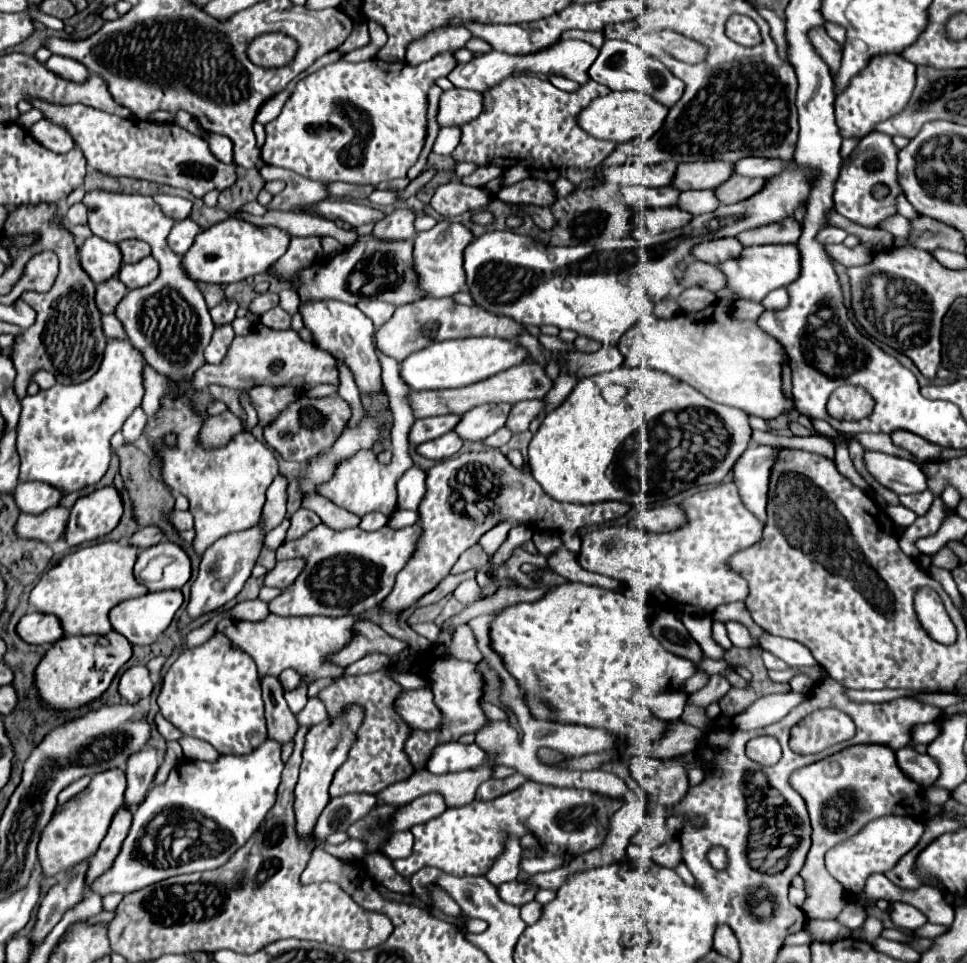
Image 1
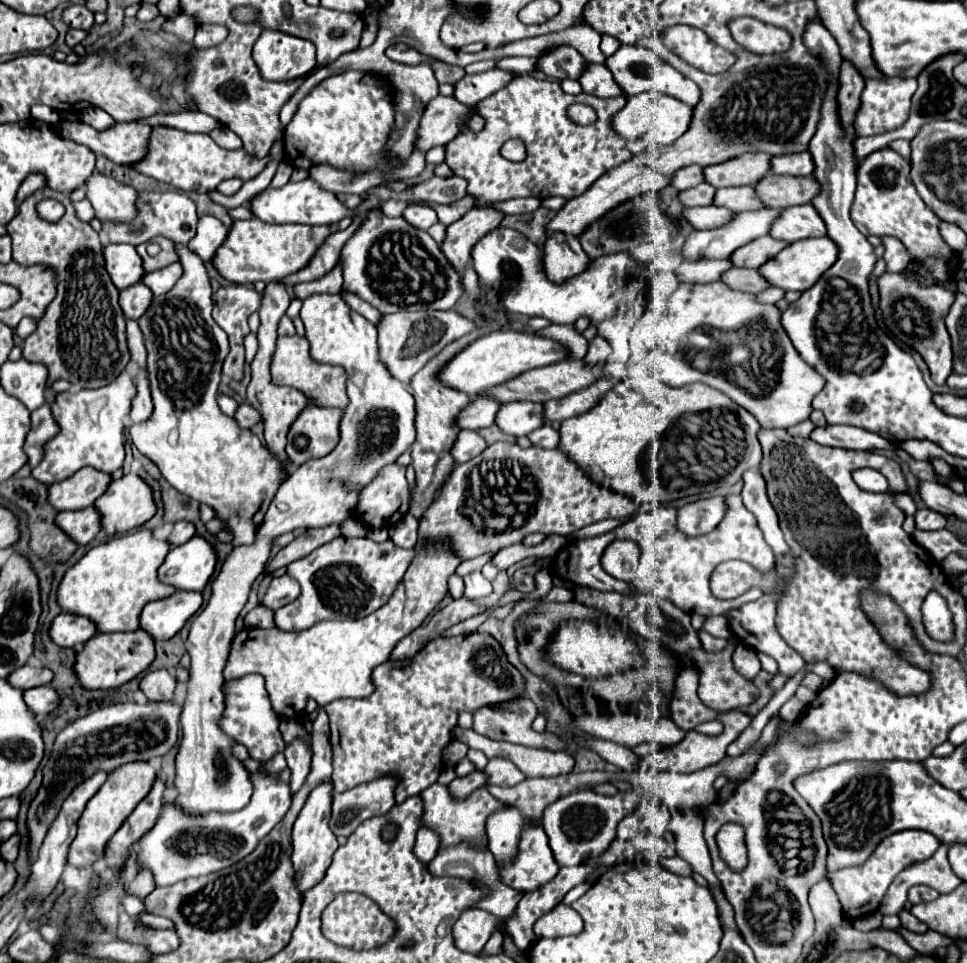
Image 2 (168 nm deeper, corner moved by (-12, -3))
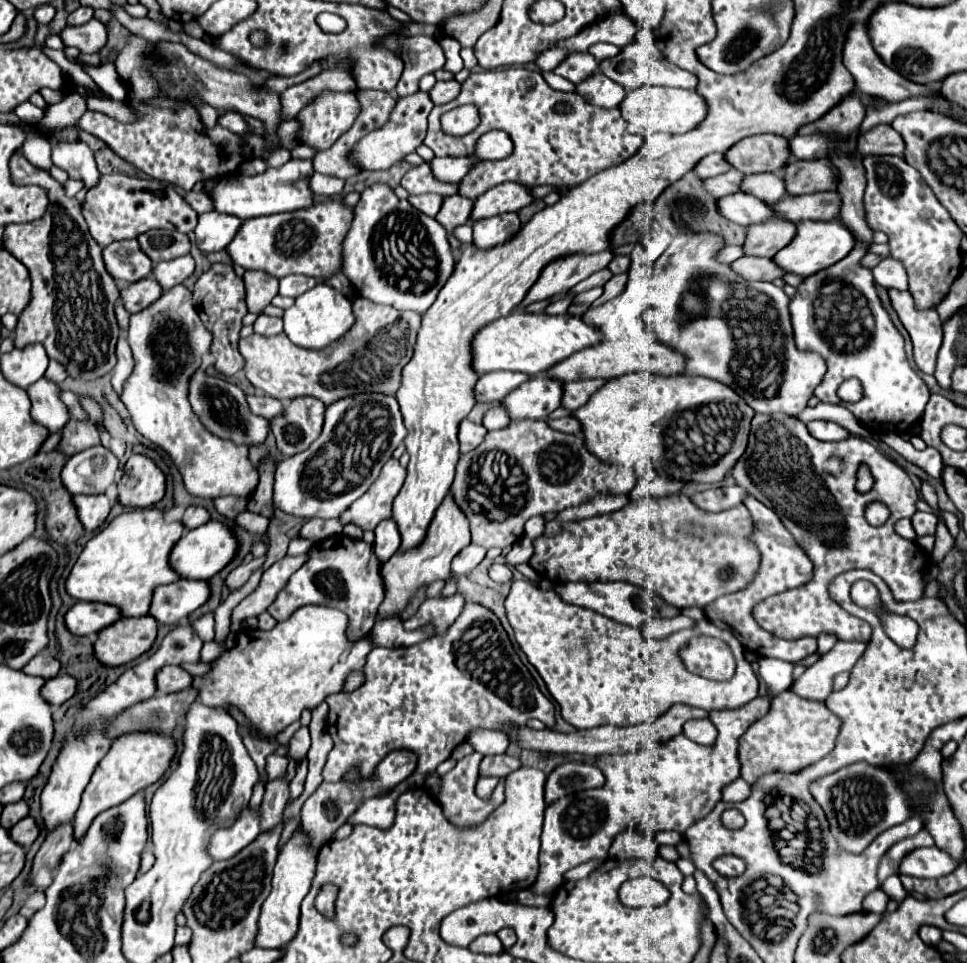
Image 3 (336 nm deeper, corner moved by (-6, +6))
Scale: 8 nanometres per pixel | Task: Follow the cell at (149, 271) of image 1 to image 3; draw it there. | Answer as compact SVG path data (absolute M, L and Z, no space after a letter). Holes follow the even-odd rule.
M189 254L173 258L169 262L159 262L153 266L153 278L159 282L159 286L163 290L169 290L173 286L177 286L179 282L183 282L195 268L195 262Z

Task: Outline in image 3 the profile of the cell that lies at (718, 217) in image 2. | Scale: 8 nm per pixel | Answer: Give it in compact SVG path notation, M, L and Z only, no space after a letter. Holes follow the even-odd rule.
M743 192L737 194L729 194L717 200L717 212L741 226L749 226L749 224L757 224L763 220L769 220L771 214L771 206L757 202L757 198L751 198Z

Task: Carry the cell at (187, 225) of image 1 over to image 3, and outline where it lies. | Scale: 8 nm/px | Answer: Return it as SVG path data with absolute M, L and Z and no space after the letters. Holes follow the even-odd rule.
M205 212L199 214L199 222L195 226L195 244L201 252L217 252L231 242L237 228L241 224L241 218L235 218L231 214L221 212Z

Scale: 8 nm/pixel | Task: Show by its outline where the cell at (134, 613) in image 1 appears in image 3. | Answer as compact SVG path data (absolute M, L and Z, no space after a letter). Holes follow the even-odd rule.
M183 580L159 586L153 594L149 614L159 624L177 624L197 610L209 598L209 586L203 580Z

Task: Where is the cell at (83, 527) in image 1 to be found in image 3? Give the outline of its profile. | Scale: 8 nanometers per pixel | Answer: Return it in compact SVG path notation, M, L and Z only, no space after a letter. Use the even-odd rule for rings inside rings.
M133 454L125 468L123 478L117 482L117 500L129 508L155 506L165 494L165 476L145 456Z

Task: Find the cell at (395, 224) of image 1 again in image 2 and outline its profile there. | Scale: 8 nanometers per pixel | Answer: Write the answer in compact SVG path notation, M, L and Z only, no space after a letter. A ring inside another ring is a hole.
M409 205L405 211L403 211L403 217L419 227L419 229L429 229L431 225L437 223L437 213L431 209L431 207L423 207L423 205Z

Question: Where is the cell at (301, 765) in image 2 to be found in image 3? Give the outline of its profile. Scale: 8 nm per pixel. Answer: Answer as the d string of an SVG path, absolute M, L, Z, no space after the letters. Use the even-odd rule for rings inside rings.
M287 774L275 780L269 780L265 786L265 796L261 804L261 830L269 830L275 822L281 822L283 808L289 800L289 780Z

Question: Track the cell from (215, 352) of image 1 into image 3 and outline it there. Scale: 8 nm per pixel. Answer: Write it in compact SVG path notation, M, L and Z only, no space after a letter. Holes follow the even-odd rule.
M213 264L197 282L193 288L193 302L199 310L199 316L203 316L205 326L213 332L213 346L211 354L215 356L215 368L223 376L233 376L243 368L243 356L237 350L239 342L239 330L241 330L241 318L247 314L245 306L245 284L243 280L233 272L233 266L229 264Z

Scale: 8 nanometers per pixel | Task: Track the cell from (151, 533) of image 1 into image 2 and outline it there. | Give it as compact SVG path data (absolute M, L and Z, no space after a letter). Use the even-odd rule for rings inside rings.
M179 521L179 523L175 523L175 529L169 537L169 543L177 547L177 545L183 545L185 541L189 541L193 535L195 535L195 525L187 523L187 521Z

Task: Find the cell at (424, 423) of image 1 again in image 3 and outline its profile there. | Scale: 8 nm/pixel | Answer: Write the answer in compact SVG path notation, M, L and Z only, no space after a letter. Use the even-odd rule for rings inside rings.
M511 372L483 374L475 384L475 400L481 404L501 402L511 390L515 390L519 384L527 380L529 380L527 374L511 374Z

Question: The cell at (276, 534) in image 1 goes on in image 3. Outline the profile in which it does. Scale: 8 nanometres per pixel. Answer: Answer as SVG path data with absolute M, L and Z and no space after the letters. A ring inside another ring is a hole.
M245 510L245 512L241 512L235 520L233 520L237 526L241 526L241 528L245 528L247 532L251 532L251 534L267 534L267 528L269 528L269 520L267 518L261 518L259 514L255 514L255 512L251 512L251 510Z

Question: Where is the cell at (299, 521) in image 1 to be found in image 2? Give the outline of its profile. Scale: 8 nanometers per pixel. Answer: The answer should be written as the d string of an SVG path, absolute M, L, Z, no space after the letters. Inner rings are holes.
M329 525L329 527L321 527L321 529L307 529L305 533L301 533L299 537L295 537L287 547L283 547L265 567L265 575L277 571L279 567L287 567L289 563L309 555L313 549L333 541L333 537L337 539L341 535L339 527L337 525Z

